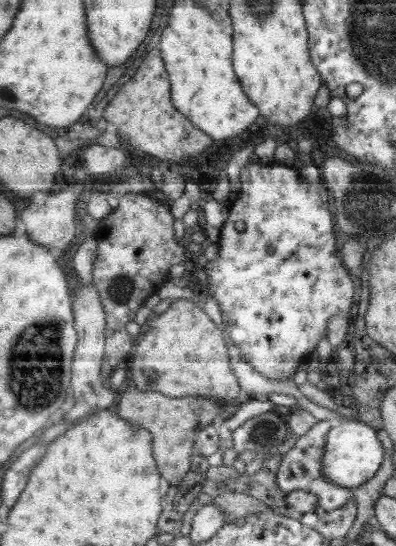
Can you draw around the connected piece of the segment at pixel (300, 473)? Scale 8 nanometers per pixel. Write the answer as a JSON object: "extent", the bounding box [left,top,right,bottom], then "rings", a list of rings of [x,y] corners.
{"extent":[276,421,354,513],"rings":[[[319,421],[305,435],[297,438],[295,445],[287,453],[280,456],[281,460],[276,473],[277,487],[284,494],[287,495],[297,490],[309,491],[317,497],[318,506],[327,513],[345,506],[345,503],[349,503],[353,499],[354,490],[353,488],[333,484],[329,479],[322,476],[322,457],[326,447],[326,435],[330,431],[330,426],[330,422]]]}

